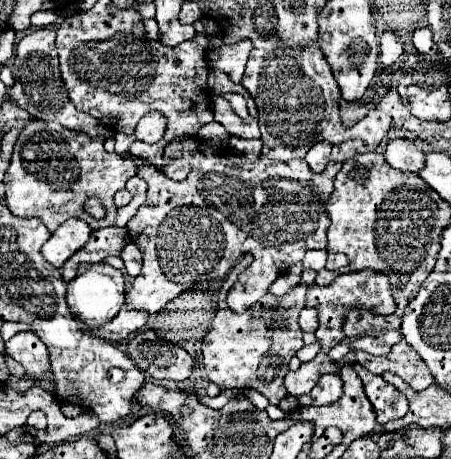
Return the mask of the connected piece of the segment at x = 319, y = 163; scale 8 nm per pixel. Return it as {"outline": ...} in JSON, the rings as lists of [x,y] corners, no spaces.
{"outline":[[[317,143],[317,147],[311,147],[305,161],[311,167],[313,173],[323,173],[327,163],[329,163],[329,153],[331,153],[331,145],[329,143]]]}

